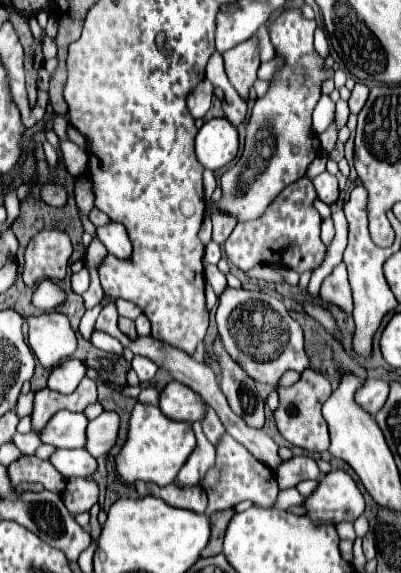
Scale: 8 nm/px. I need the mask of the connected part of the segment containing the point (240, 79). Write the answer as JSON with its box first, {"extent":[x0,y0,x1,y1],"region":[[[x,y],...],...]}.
{"extent":[224,34,260,100],"region":[[[256,34],[234,46],[224,54],[224,66],[230,84],[236,88],[236,92],[248,100],[248,90],[256,82],[256,72],[260,66],[260,48]]]}

